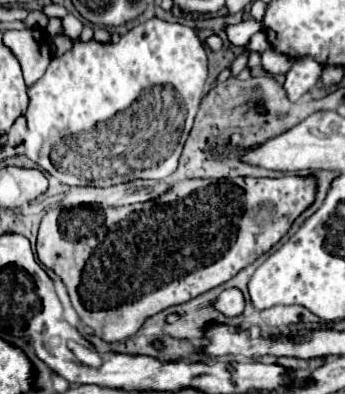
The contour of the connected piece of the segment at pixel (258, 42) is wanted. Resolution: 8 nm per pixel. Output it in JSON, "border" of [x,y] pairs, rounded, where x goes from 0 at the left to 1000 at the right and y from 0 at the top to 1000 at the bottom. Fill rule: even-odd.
{"border":[[[762,76],[739,84],[728,94],[728,99],[719,109],[719,122],[728,129],[745,129],[754,135],[759,135],[780,119],[783,119],[783,109],[780,109],[774,91],[768,89],[768,81]]]}

